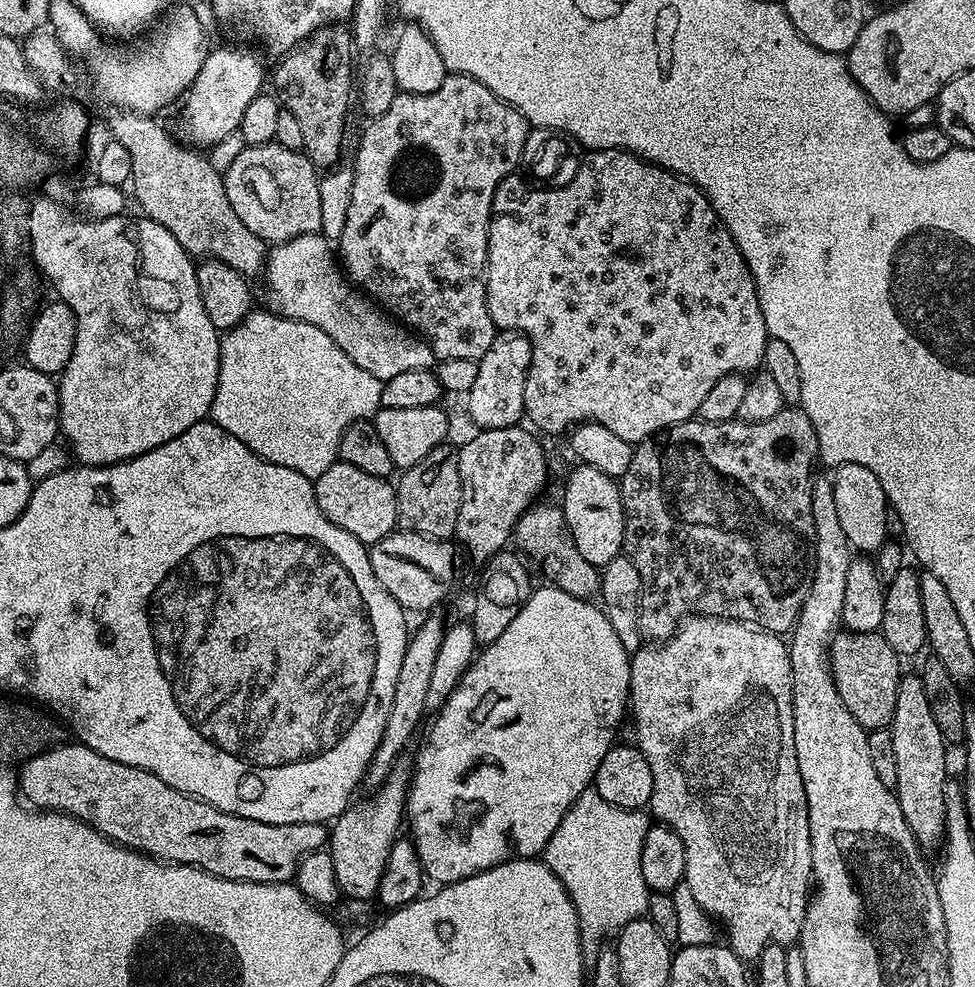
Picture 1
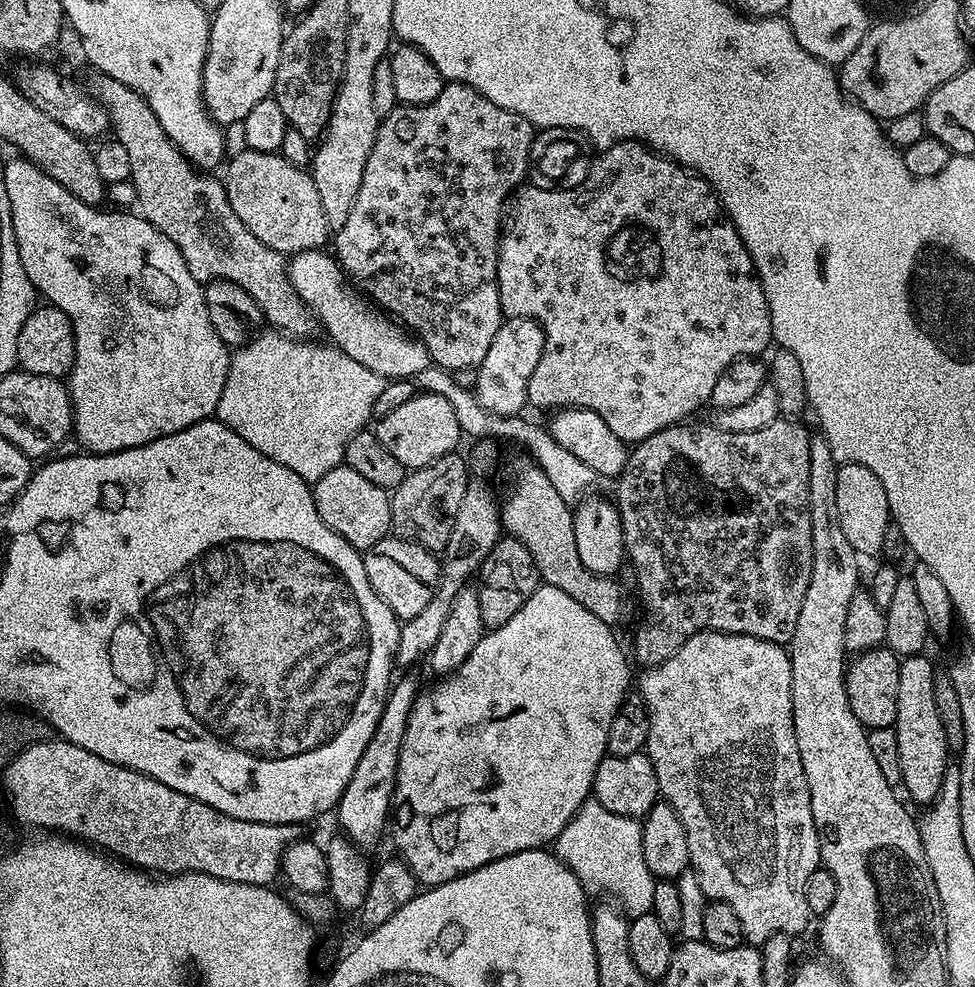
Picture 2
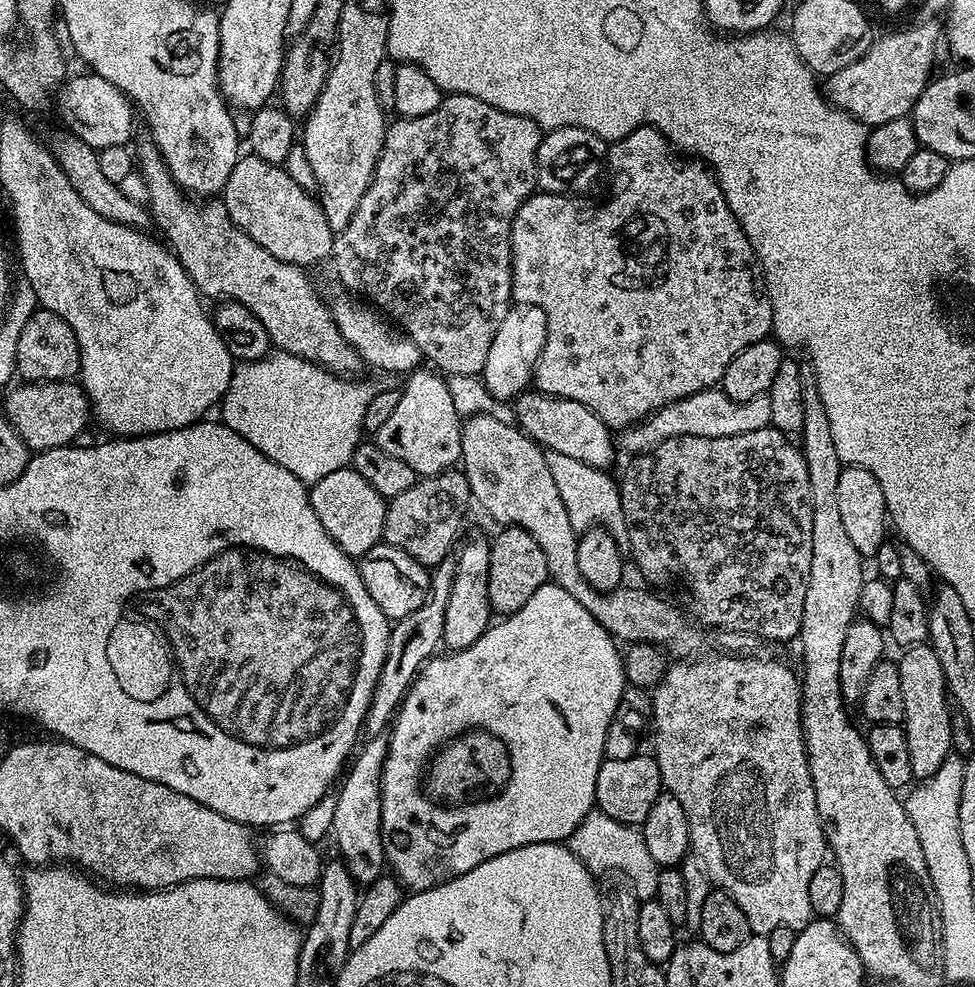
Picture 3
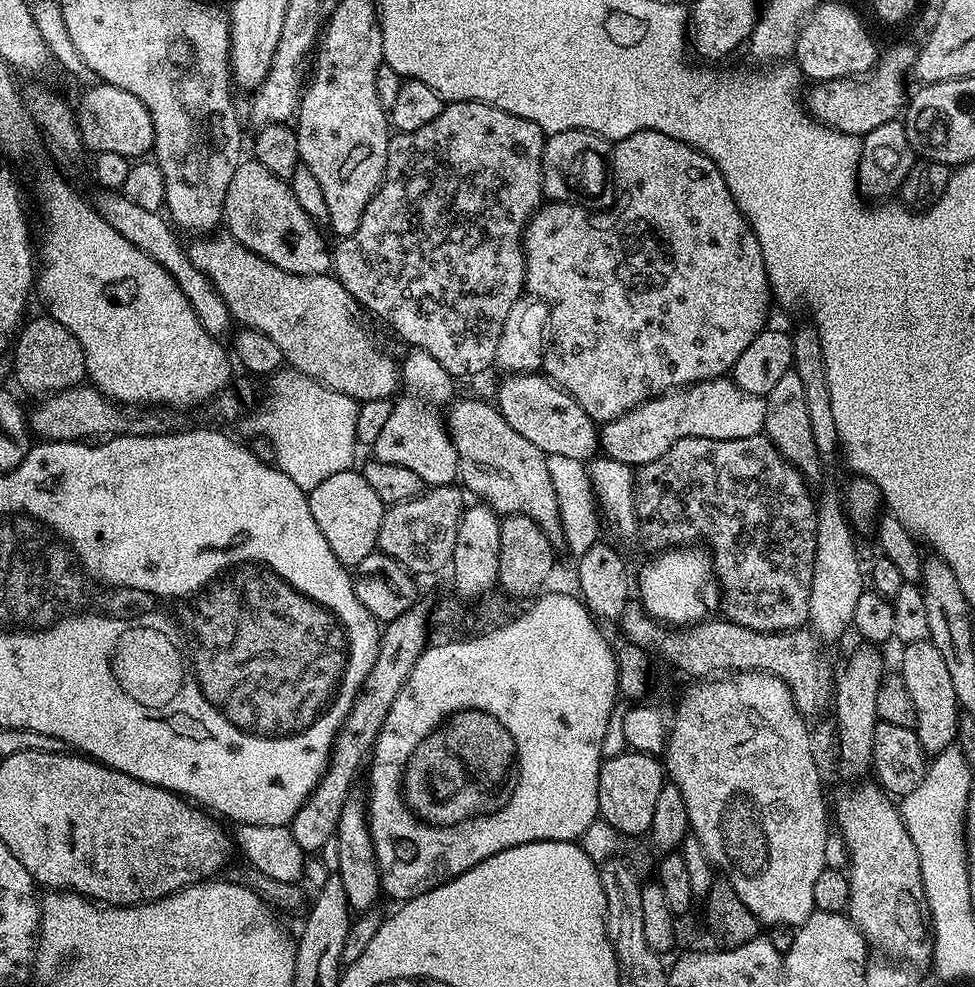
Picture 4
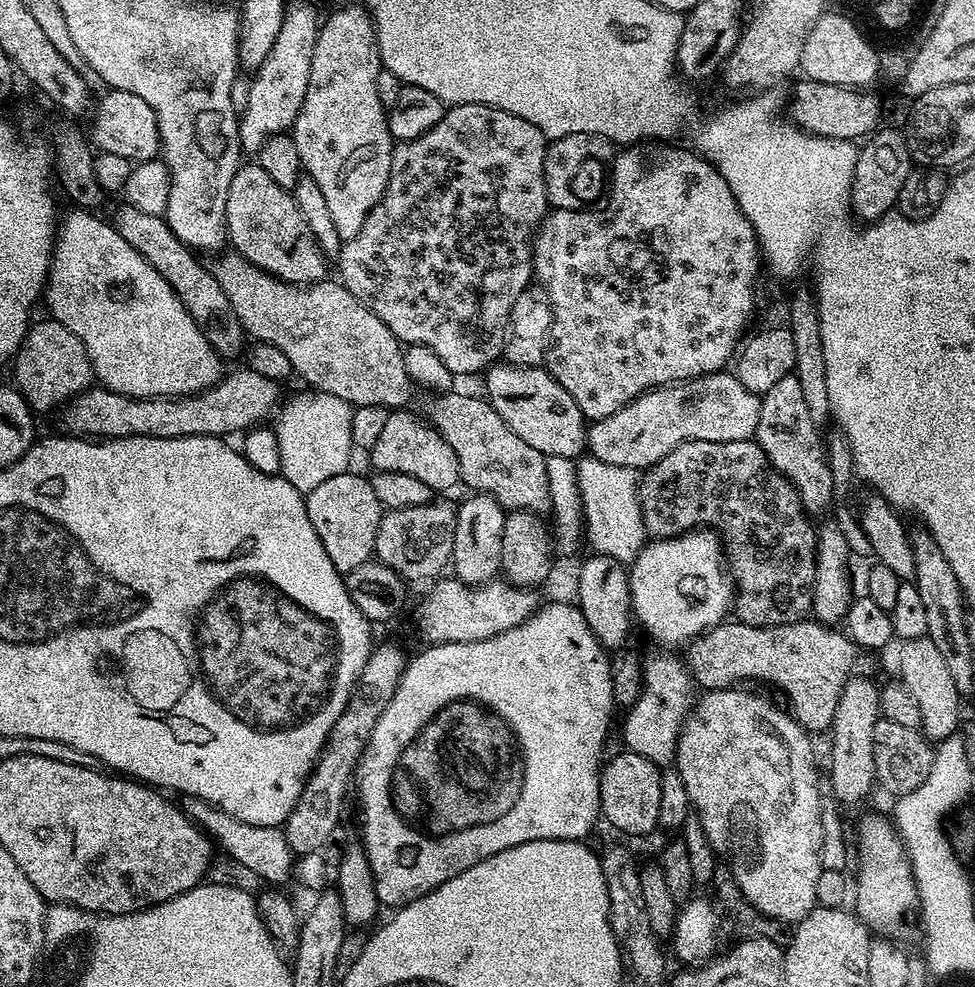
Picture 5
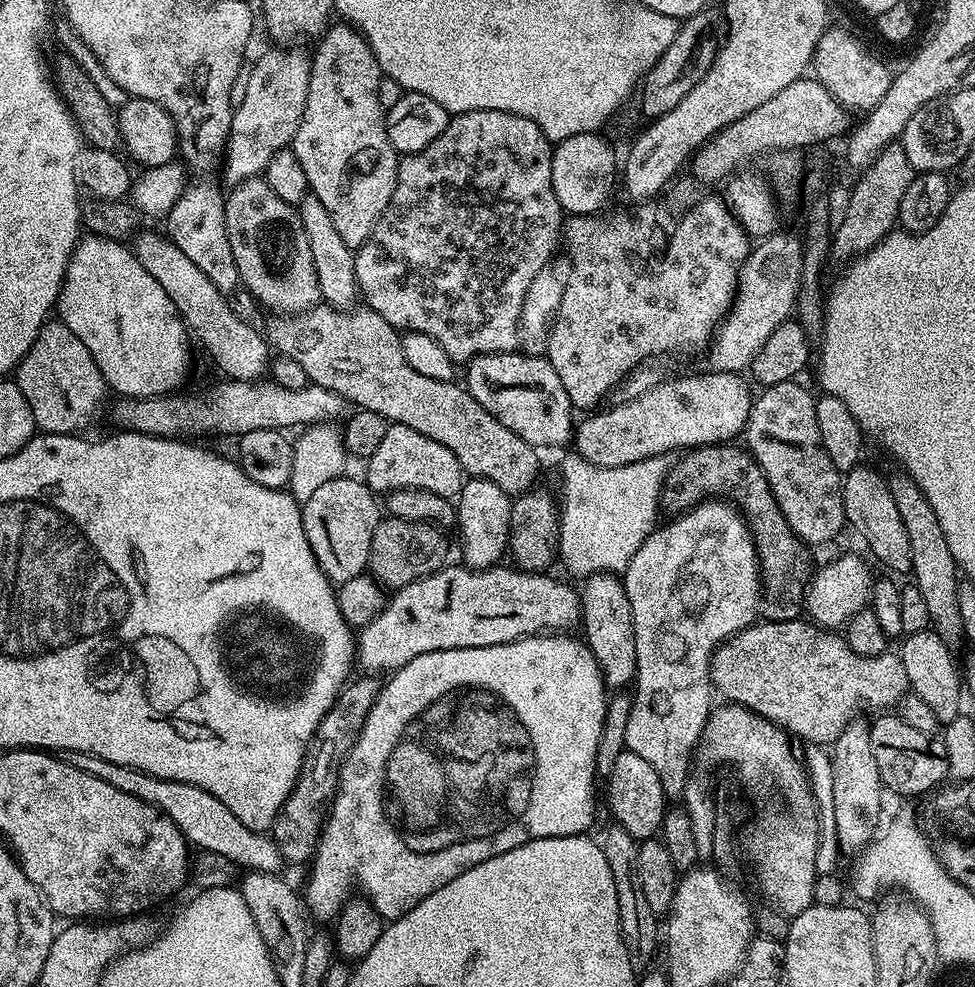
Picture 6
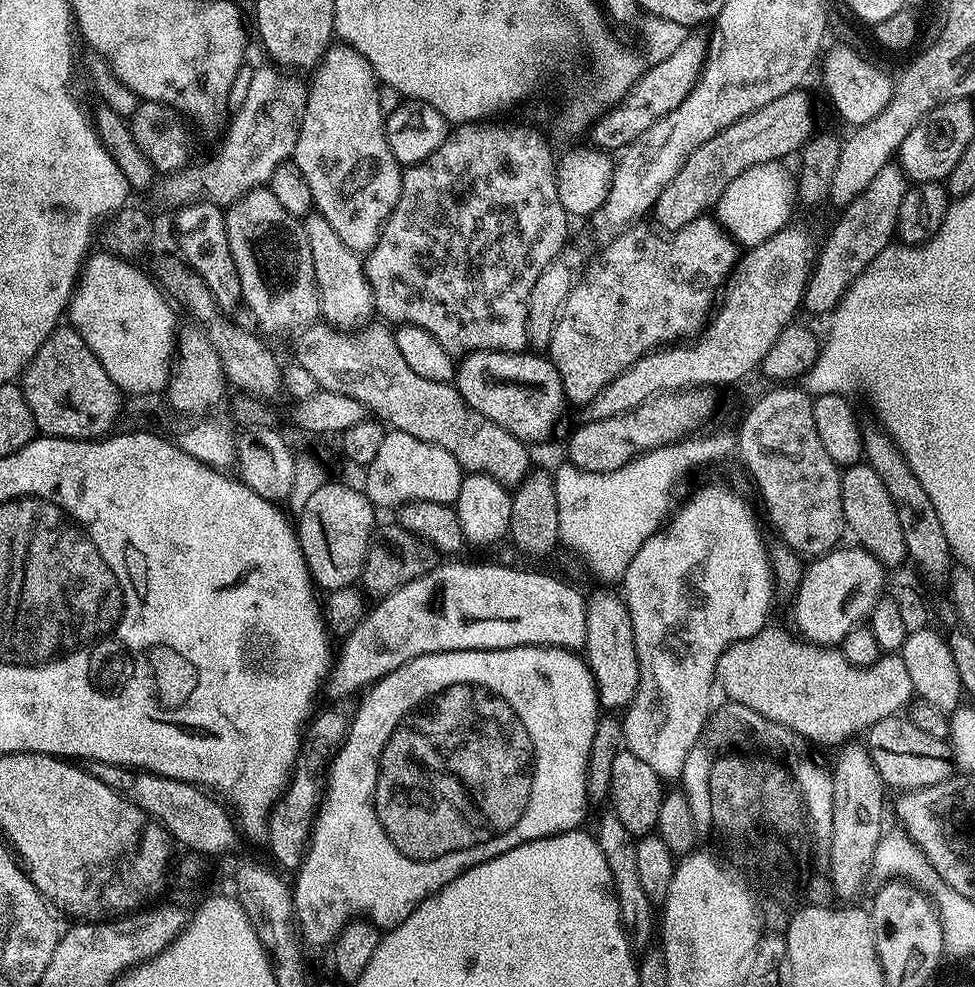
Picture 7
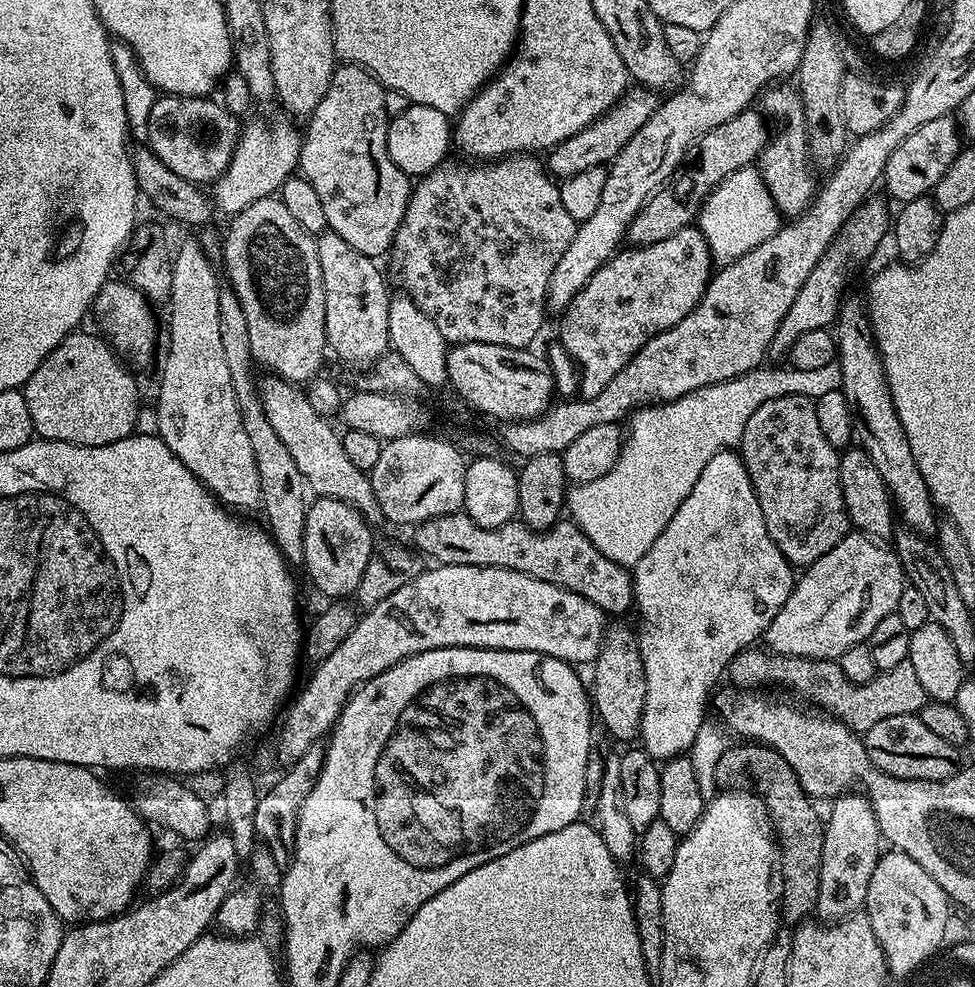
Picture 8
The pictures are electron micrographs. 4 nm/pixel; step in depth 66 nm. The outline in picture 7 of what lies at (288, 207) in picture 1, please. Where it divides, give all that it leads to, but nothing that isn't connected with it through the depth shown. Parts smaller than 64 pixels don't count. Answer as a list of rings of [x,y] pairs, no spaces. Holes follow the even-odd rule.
[[[268,186],[256,188],[241,200],[235,200],[227,209],[224,221],[230,238],[230,254],[234,254],[234,266],[238,266],[238,282],[242,282],[242,304],[256,319],[255,327],[265,337],[292,336],[299,328],[313,327],[321,319],[320,291],[314,278],[314,262],[310,258],[310,242],[306,242],[303,223],[283,208]]]

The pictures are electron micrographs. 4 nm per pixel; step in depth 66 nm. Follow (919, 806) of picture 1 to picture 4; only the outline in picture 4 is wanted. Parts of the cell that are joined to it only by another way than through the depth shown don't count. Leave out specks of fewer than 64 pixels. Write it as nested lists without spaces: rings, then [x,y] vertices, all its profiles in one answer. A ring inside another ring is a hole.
[[[929,639],[903,645],[902,651],[904,653],[900,656],[898,675],[906,682],[906,690],[910,690],[912,713],[916,715],[914,731],[918,742],[928,754],[953,747],[956,739],[958,705],[946,661],[942,659],[938,646],[934,646]]]

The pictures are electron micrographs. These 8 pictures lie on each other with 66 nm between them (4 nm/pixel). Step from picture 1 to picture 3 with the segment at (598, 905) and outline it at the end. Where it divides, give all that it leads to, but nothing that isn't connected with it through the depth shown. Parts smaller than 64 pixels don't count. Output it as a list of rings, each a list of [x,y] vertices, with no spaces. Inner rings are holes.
[[[593,810],[581,822],[570,837],[572,853],[594,874],[619,874],[636,893],[636,899],[643,902],[655,897],[658,890],[658,874],[661,867],[650,858],[646,842],[639,827],[614,822],[605,812]]]

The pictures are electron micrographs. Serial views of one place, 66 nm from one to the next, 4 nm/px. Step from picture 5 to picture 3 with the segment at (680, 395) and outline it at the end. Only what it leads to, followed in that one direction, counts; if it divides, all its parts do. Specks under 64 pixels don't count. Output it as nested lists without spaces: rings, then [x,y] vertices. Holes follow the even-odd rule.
[[[719,387],[705,388],[702,392],[695,392],[693,396],[682,398],[673,404],[647,416],[639,424],[631,424],[623,429],[618,436],[618,444],[631,454],[649,452],[657,448],[663,440],[675,436],[705,436],[706,438],[726,438],[738,434],[750,434],[750,430],[762,430],[772,422],[770,414],[770,398],[768,395],[750,398],[750,402],[734,402]]]

